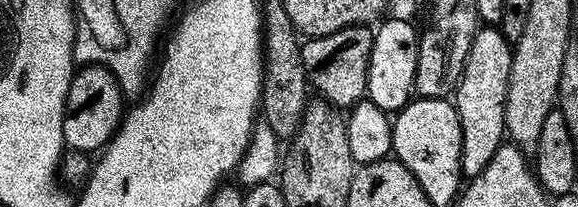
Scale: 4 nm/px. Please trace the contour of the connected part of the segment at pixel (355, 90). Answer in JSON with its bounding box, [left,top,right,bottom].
[300,25,373,109]

